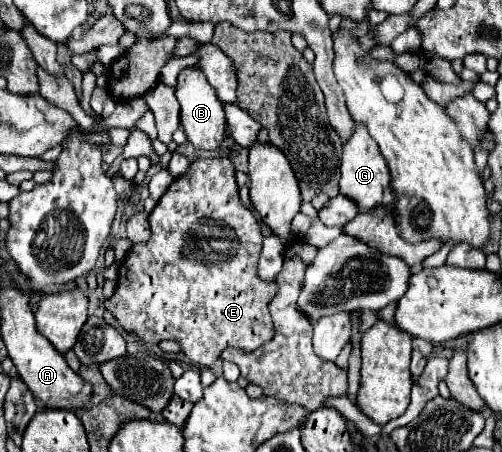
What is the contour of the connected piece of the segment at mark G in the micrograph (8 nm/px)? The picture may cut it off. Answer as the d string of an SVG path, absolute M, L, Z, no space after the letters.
M355 123L355 131L353 135L343 143L343 155L341 155L341 193L355 199L355 203L359 205L359 211L377 207L377 205L385 205L389 209L393 209L395 197L391 193L391 179L389 179L389 169L387 163L383 159L383 155L379 155L379 147L375 147L375 141L371 139L371 135L367 133L367 127L363 127L363 123Z

